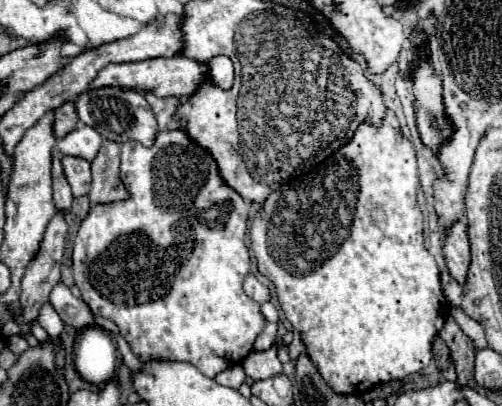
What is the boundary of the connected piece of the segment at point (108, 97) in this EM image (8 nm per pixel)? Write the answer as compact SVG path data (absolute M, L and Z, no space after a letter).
M100 87L100 89L88 89L76 97L76 113L78 119L86 125L92 125L104 139L112 139L116 143L124 141L140 141L142 145L152 145L158 125L154 119L154 113L150 105L146 103L144 95L132 89L120 89L120 87Z

